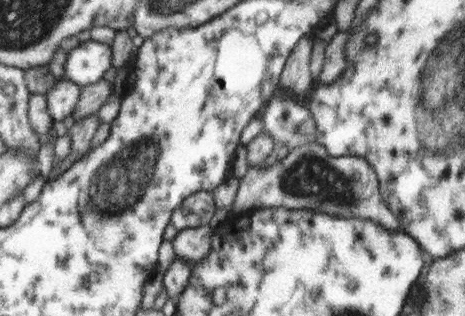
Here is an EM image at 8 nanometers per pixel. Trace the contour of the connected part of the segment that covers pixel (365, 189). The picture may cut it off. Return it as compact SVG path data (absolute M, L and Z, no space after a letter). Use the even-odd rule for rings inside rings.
M315 141L297 147L295 150L289 150L285 157L269 167L265 167L264 164L248 167L243 177L238 178L235 200L227 208L227 216L232 213L240 216L251 207L311 209L313 213L332 214L333 217L357 217L375 221L384 229L393 229L393 231L400 229L400 220L383 200L379 190L379 178L367 159L357 156L333 157Z

